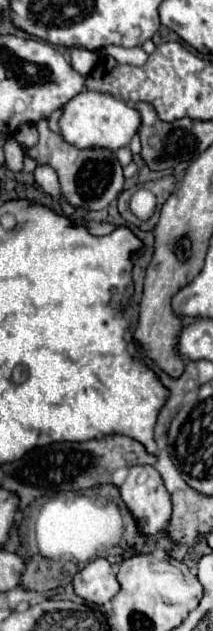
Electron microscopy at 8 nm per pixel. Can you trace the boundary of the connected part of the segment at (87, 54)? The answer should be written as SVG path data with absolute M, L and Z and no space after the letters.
M78 47L70 49L70 57L72 57L72 67L74 67L80 75L84 75L84 77L94 69L94 65L96 65L96 61L98 61L98 53L96 53L96 51L78 49Z

